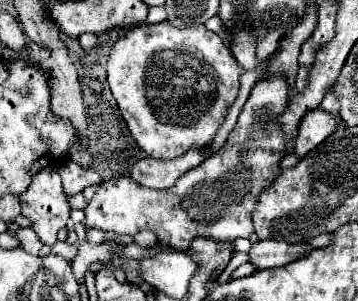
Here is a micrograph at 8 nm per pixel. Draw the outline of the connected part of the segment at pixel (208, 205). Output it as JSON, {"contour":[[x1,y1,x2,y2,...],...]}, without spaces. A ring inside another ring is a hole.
{"contour":[[283,76,259,80,227,142,213,156,183,174,169,190,147,190,125,176,99,184,97,194,85,208,85,224,89,228,127,236,133,236,139,230,151,230,163,244,177,250,187,250,195,236,213,240,249,238,253,232,251,212,259,194,273,184,285,152,283,132,277,120,285,106,287,82]]}

